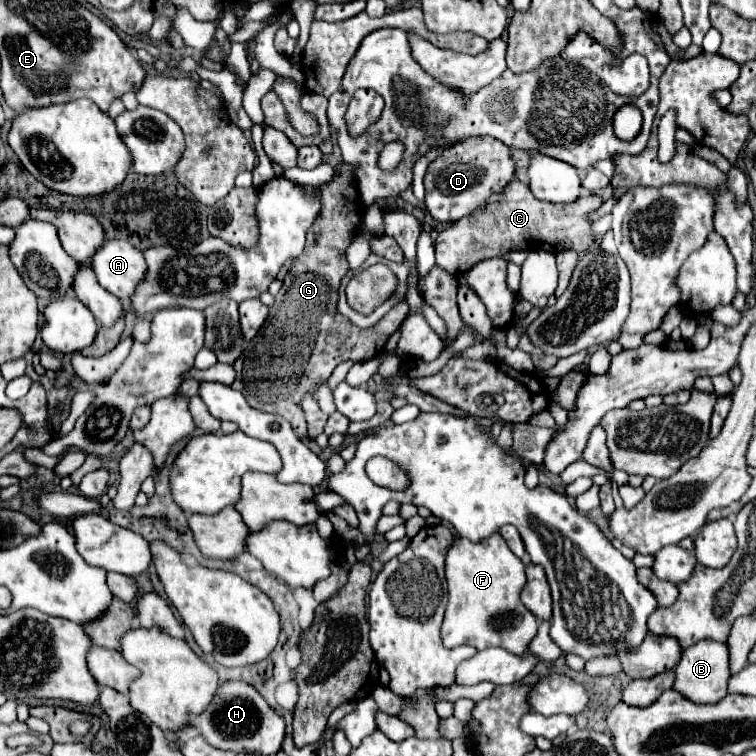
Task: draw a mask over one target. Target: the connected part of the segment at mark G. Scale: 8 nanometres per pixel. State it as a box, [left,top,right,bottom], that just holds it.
[231,163,409,439]

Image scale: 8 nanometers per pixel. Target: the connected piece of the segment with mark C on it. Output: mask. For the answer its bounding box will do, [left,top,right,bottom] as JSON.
[435,173,603,275]

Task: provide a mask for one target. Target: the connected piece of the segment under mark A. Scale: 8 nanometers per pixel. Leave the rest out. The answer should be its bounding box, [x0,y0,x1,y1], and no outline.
[91,241,145,299]

